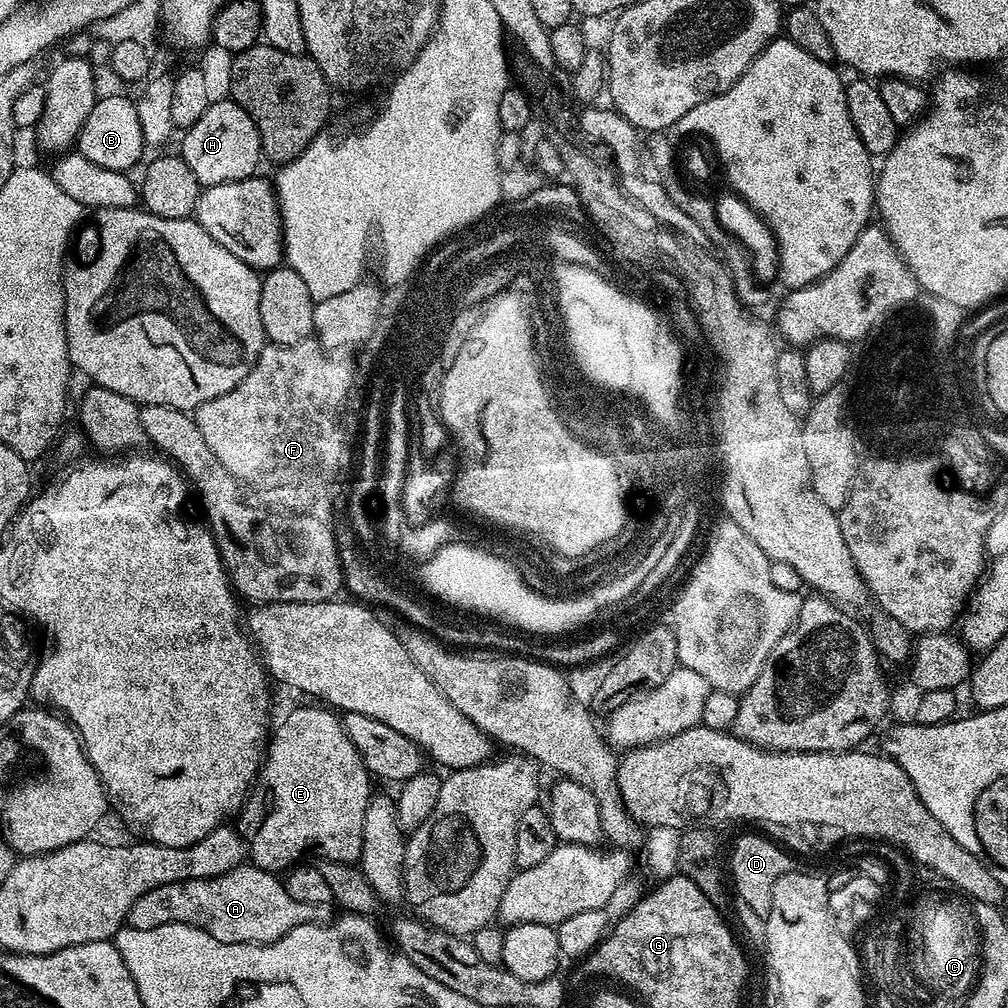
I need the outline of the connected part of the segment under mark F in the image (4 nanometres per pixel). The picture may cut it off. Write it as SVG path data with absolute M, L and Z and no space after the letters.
M315 338L296 344L265 343L255 364L232 390L194 409L198 430L202 430L206 446L214 450L214 458L218 458L245 489L253 488L277 509L293 512L311 509L311 504L331 486L332 479L340 472L340 463L344 460L340 415L346 412L342 390L353 380L354 372L346 361L336 356L339 355L325 351Z

